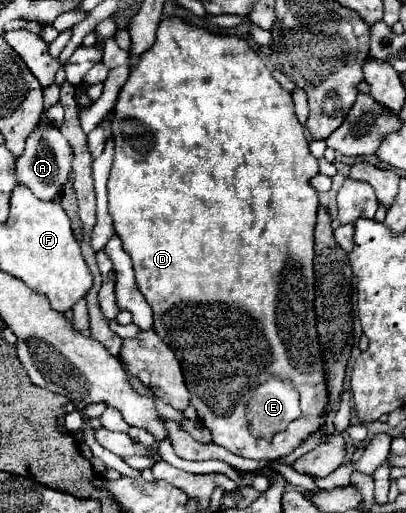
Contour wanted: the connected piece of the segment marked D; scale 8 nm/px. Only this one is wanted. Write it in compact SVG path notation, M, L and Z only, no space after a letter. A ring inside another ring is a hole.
M178 17L162 19L156 43L148 49L134 69L130 69L130 77L120 89L116 107L114 107L114 163L108 179L108 205L110 215L114 219L116 235L122 241L124 251L132 257L136 283L144 299L150 303L154 313L154 331L162 337L172 351L176 353L186 385L192 397L192 405L198 411L202 425L212 431L214 443L228 449L234 455L248 459L282 459L290 455L296 447L302 445L312 433L320 431L326 415L328 401L328 383L326 383L326 367L322 361L320 339L316 331L316 313L314 313L314 225L316 225L316 209L318 209L318 191L310 185L310 179L318 175L318 161L308 151L304 125L298 123L294 113L292 95L286 93L280 83L272 77L270 69L262 61L262 57L252 51L246 41L232 35L214 35L206 29L192 27ZM270 377L284 377L288 381L298 383L298 393L302 397L302 417L286 429L286 433L278 433L274 441L262 441L250 437L246 429L246 403L254 385L262 385Z

